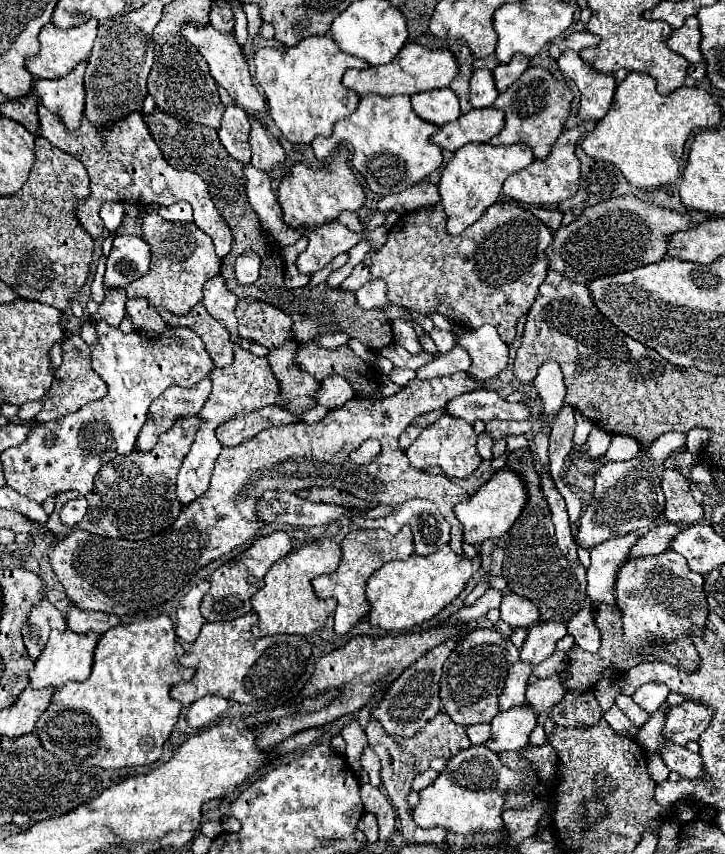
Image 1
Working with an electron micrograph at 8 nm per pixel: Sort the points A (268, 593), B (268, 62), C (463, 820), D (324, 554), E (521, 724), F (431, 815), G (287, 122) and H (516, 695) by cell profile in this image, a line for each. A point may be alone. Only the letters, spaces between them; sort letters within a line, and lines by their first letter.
A D
B G
C F
E
H

